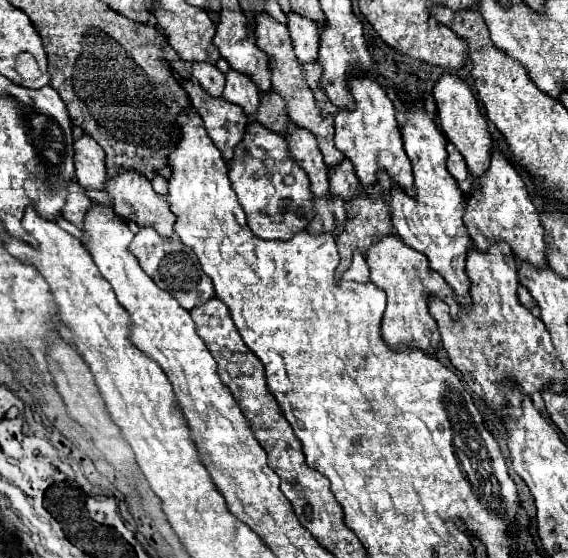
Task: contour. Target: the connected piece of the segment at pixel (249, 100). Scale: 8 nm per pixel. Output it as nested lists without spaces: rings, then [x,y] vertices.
[[[231,70],[227,74],[227,84],[225,84],[223,98],[229,100],[231,104],[241,106],[249,120],[255,120],[253,116],[257,114],[257,96],[259,96],[257,86],[251,82],[249,76],[245,76],[237,70]]]

